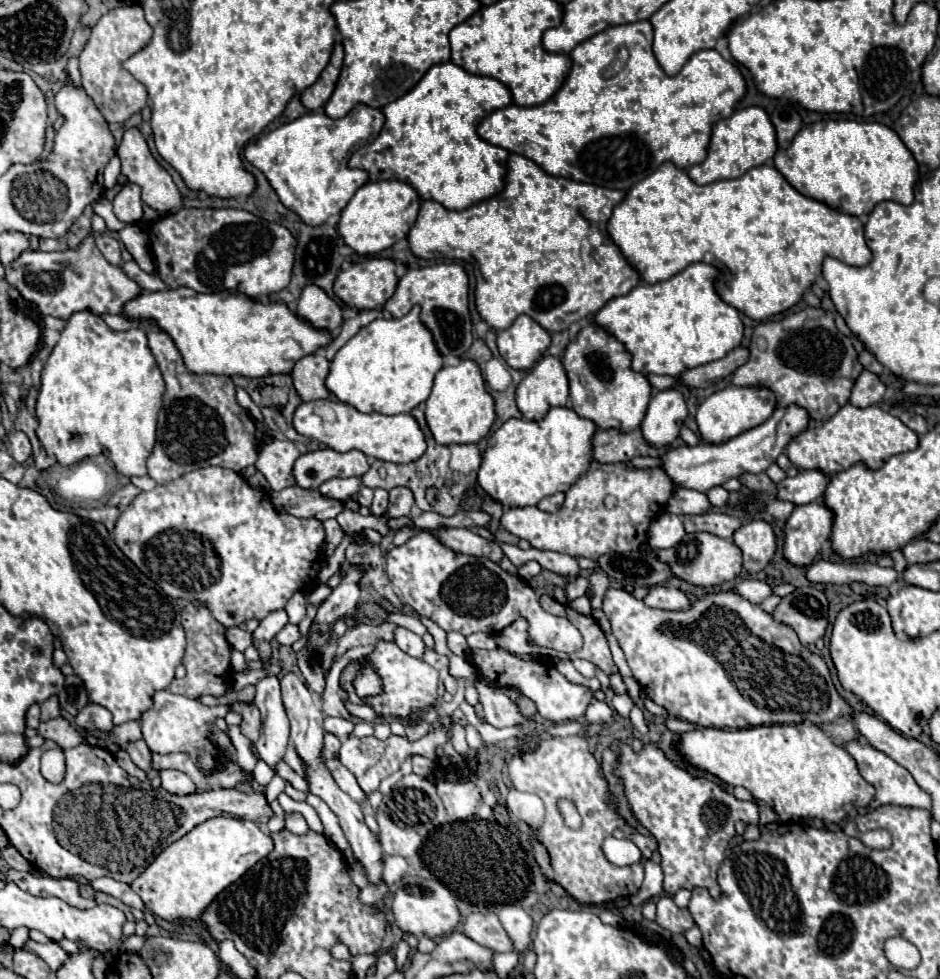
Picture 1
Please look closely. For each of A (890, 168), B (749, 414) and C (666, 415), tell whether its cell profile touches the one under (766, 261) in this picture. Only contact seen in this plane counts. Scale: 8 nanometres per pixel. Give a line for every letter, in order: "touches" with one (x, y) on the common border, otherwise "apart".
A: touches (812, 197)
B: apart
C: apart

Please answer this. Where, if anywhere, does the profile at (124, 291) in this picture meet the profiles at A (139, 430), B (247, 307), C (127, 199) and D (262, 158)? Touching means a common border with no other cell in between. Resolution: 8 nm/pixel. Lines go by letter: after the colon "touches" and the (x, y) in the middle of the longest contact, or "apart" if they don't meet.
A: touches (83, 310)
B: touches (128, 301)
C: apart
D: apart

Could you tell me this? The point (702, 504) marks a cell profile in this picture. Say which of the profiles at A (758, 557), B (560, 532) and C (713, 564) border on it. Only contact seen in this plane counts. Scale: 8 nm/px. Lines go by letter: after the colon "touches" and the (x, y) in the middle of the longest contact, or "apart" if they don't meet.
A: apart
B: touches (669, 497)
C: apart

